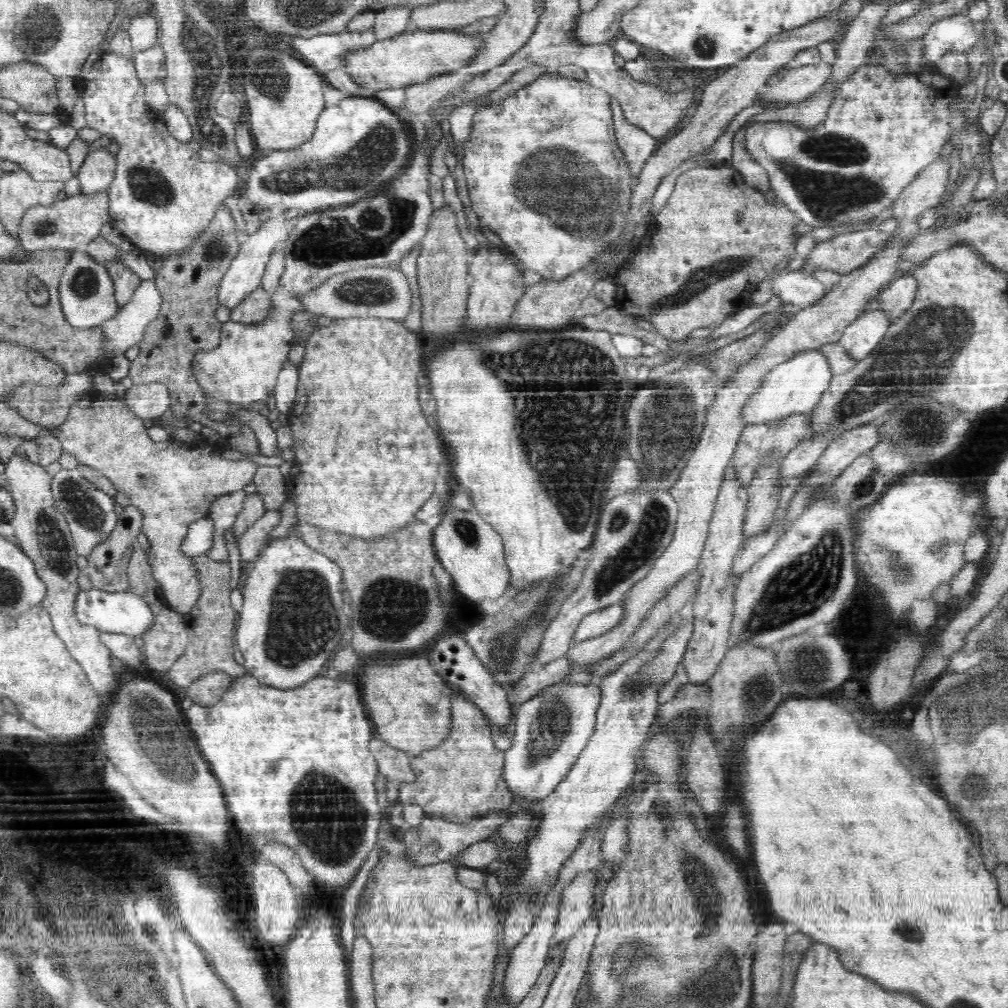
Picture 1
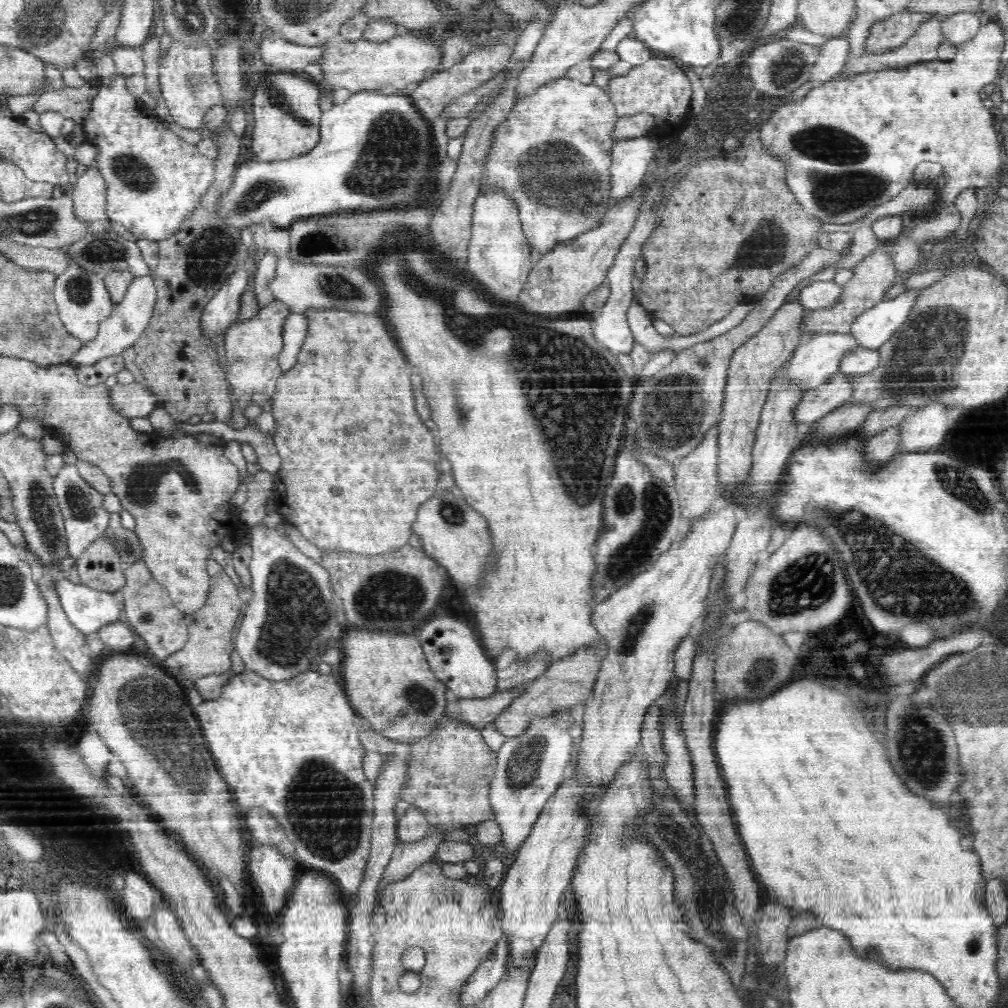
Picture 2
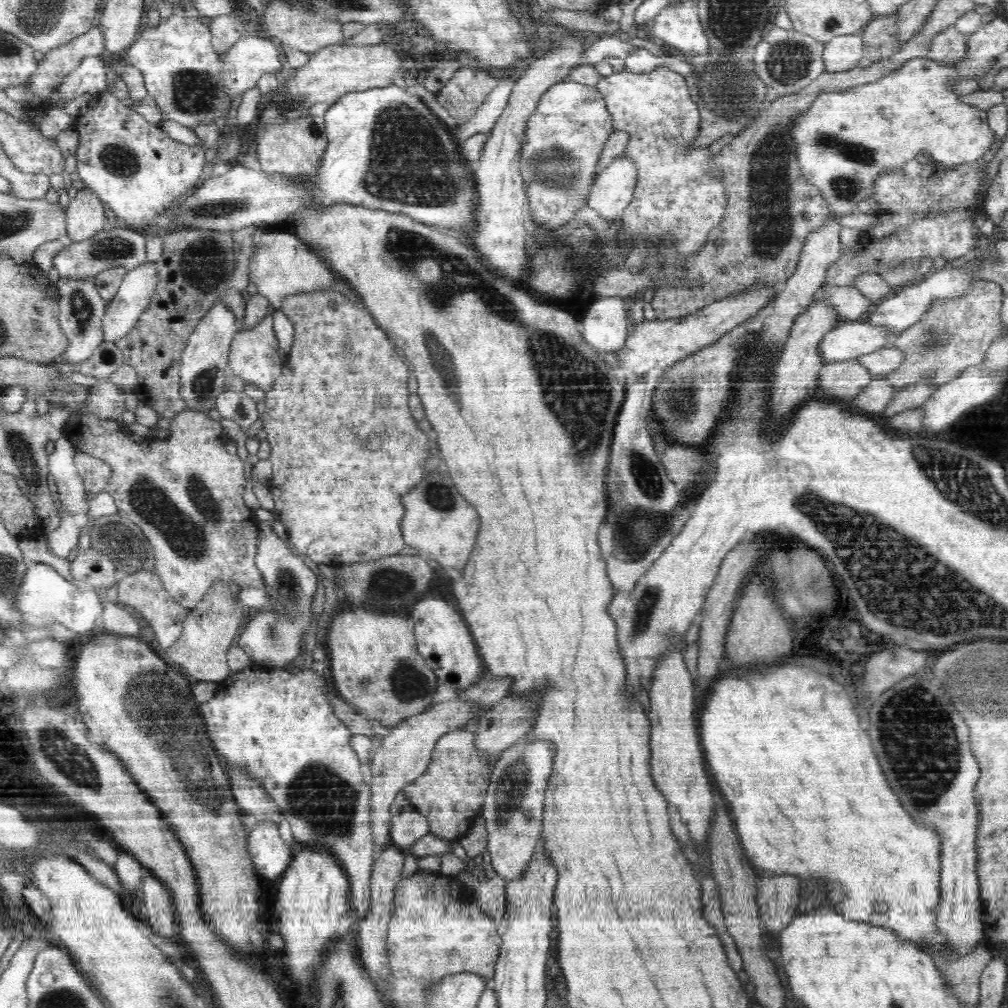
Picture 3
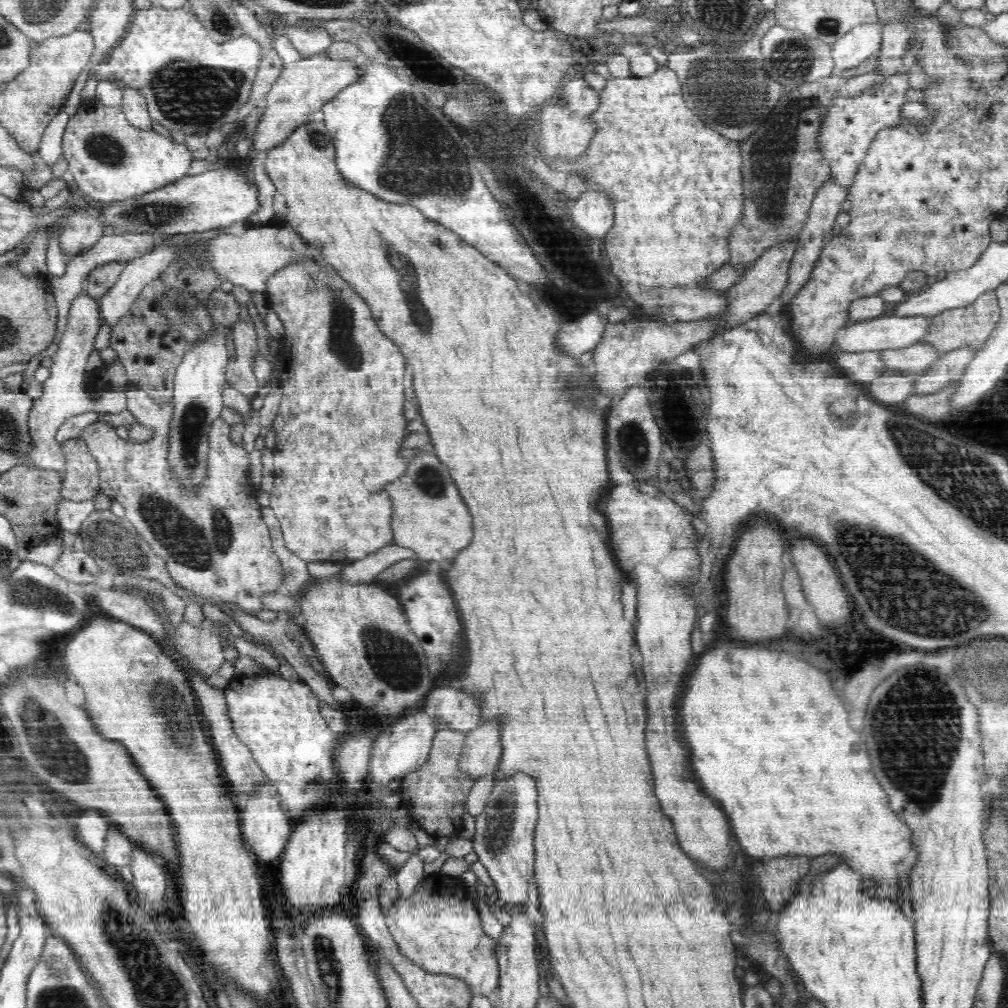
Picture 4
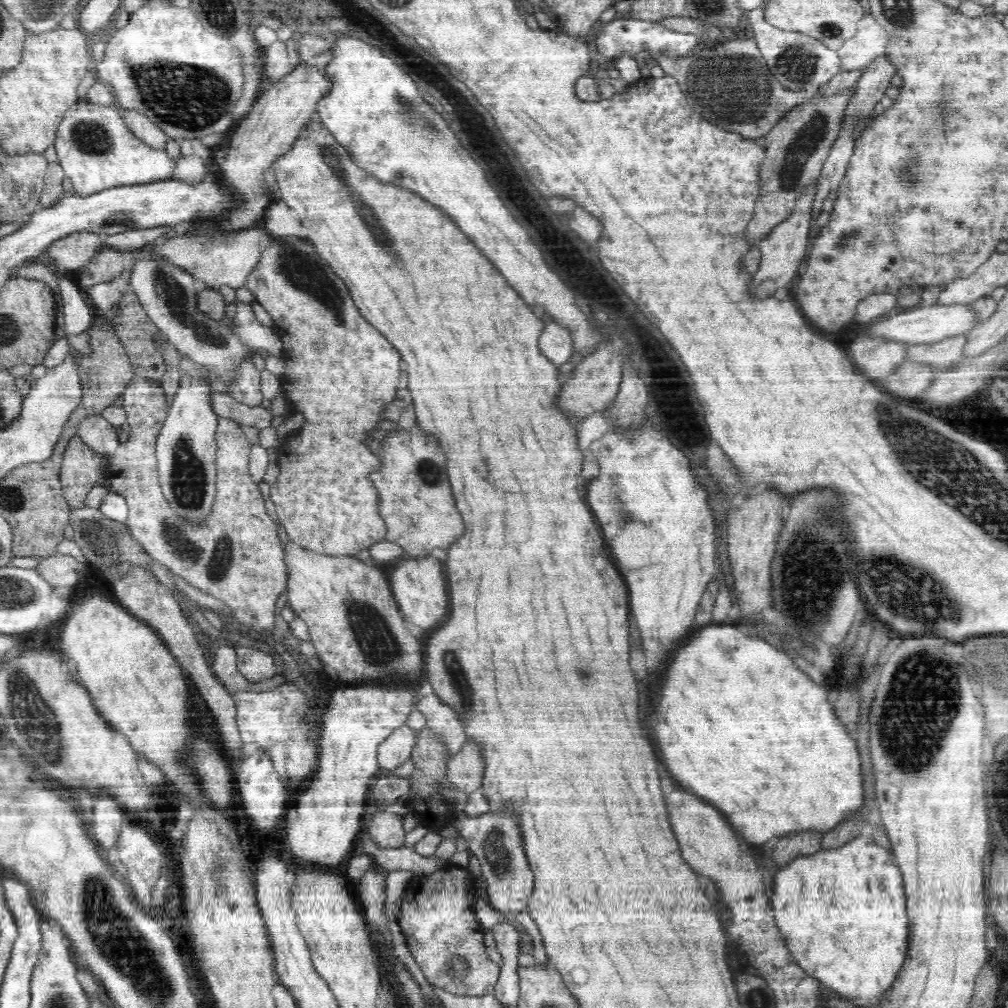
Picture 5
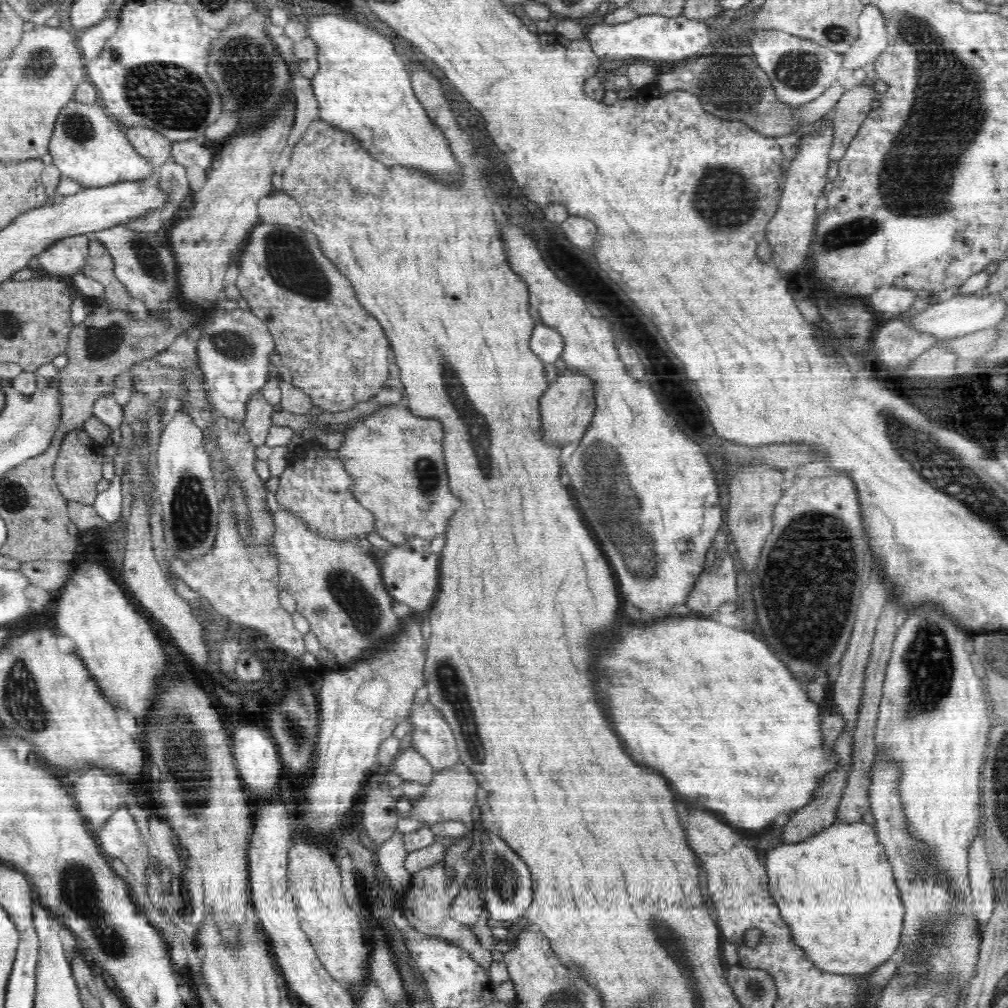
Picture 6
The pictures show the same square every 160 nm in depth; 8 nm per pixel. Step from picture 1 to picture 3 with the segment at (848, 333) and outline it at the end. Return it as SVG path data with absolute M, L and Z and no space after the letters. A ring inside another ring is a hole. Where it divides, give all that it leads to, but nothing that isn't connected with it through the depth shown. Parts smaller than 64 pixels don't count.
M950 267L941 271L931 271L921 280L906 284L901 292L892 293L878 302L865 321L876 326L888 327L892 333L900 334L903 330L910 328L920 320L921 315L931 306L936 299L953 298L961 295L972 282L977 282L978 275L972 275L970 271L962 267Z

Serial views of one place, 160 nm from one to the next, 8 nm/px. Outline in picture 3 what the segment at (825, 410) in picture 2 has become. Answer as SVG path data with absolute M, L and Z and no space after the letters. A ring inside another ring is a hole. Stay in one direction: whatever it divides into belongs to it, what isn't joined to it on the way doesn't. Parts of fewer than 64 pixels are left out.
M850 359L847 361L838 361L838 362L829 362L822 363L823 368L819 372L819 379L816 381L819 382L819 385L815 385L817 388L814 392L814 396L818 399L830 399L838 401L848 401L851 398L854 398L865 386L871 383L871 380L875 377L870 374L870 371L866 367L860 364L858 359Z

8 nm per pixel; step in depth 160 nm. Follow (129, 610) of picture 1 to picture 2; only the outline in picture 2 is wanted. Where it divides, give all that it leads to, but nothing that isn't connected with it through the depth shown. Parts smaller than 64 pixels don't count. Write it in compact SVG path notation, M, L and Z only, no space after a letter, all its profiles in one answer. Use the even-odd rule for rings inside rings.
M68 581L60 584L59 597L70 622L86 633L96 634L105 626L120 622L122 612L126 614L126 602L119 593L94 590Z

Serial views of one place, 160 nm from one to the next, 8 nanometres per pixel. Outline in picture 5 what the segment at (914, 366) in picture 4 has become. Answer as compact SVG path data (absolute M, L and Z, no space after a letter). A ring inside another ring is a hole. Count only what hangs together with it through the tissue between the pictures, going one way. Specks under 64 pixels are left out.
M965 334L946 338L934 344L926 342L919 345L907 345L908 358L906 360L932 365L934 370L941 372L951 368L960 360L964 346L966 346Z

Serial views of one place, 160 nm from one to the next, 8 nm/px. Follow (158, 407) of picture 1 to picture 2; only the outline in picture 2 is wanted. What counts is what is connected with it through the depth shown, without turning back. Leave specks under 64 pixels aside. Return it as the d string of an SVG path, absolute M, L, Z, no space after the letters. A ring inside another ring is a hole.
M133 380L130 382L118 382L111 388L111 396L114 398L115 406L119 407L119 412L122 412L126 418L147 418L158 408L158 400L156 393L150 386L144 386Z

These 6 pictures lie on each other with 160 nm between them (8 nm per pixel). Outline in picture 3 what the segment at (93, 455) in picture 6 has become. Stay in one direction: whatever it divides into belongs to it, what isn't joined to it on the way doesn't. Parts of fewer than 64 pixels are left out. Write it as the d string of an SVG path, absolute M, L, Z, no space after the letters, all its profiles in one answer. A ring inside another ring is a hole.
M75 454L74 463L82 478L84 486L90 495L94 496L105 490L108 479L112 475L112 468L98 458L88 454Z

